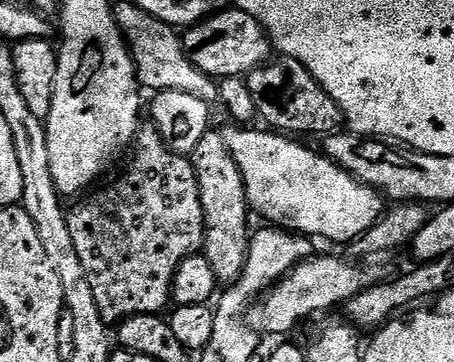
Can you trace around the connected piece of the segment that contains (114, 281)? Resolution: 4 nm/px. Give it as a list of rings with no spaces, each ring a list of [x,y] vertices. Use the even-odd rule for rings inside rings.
[[[152,124],[141,125],[131,154],[128,171],[117,182],[110,183],[97,194],[81,197],[75,203],[77,206],[67,211],[74,252],[78,252],[78,260],[82,260],[86,280],[90,280],[94,300],[98,303],[98,312],[102,312],[102,320],[109,324],[119,324],[130,316],[167,311],[172,302],[174,276],[182,260],[204,249],[204,208],[191,157],[171,150]]]

